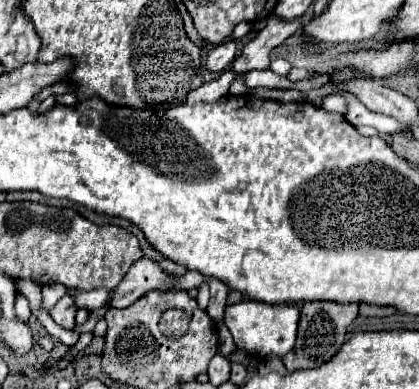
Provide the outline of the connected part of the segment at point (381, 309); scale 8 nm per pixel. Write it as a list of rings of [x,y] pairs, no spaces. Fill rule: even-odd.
[[[362,304],[360,306],[362,316],[390,316],[394,312],[396,312],[394,306],[376,306],[376,304]]]

